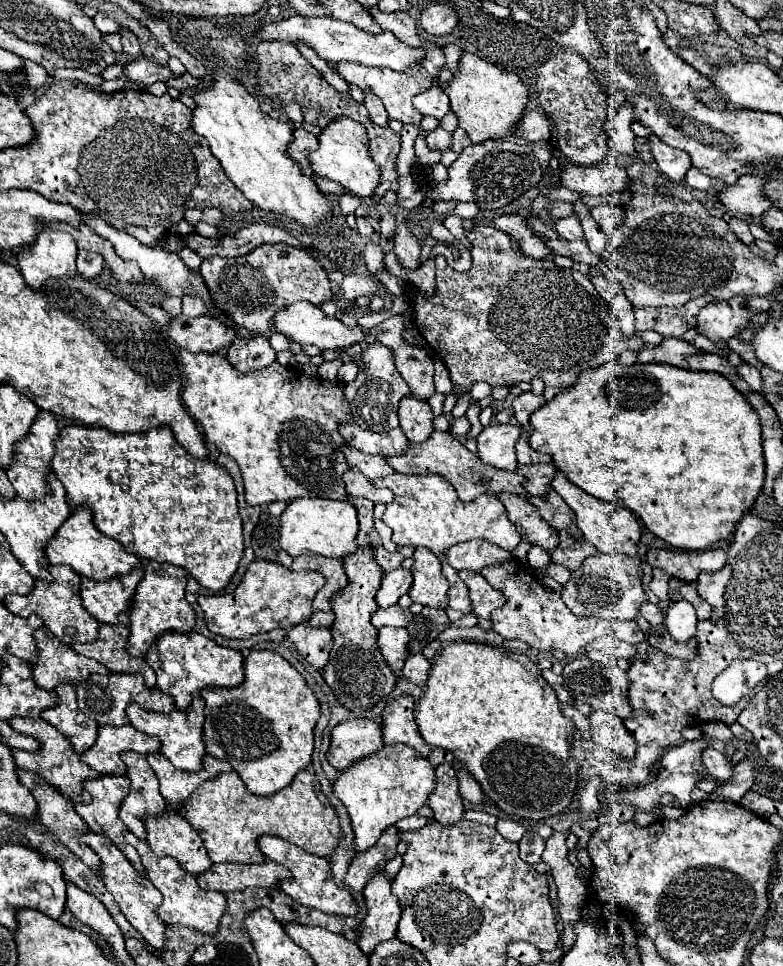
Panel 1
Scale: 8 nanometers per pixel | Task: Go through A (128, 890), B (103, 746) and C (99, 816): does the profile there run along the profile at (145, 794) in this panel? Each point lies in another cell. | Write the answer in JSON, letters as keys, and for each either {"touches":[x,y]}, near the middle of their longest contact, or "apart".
{"A":"apart","B":{"touches":[123,760]},"C":{"touches":[121,805]}}

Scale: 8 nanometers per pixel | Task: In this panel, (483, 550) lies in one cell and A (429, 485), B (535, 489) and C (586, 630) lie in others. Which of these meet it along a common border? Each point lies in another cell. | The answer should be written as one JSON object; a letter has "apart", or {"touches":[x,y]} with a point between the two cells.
{"A":{"touches":[478,539]},"B":"apart","C":{"touches":[494,563]}}

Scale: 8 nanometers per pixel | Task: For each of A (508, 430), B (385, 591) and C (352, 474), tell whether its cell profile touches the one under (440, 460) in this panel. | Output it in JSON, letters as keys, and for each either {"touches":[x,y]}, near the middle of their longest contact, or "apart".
{"A":{"touches":[492,465]},"B":"apart","C":"apart"}

